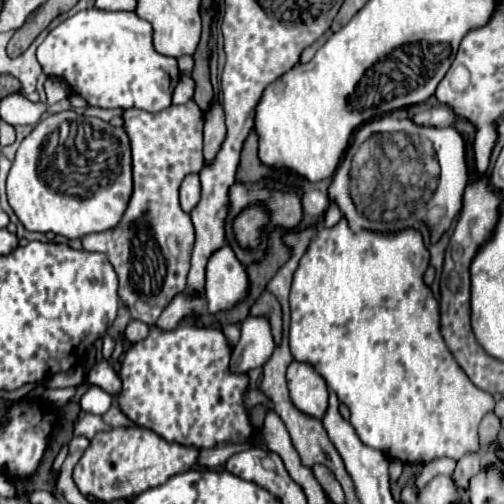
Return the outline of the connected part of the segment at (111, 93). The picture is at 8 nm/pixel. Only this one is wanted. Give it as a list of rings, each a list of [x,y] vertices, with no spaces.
[[[85,9],[75,13],[73,17],[65,19],[57,25],[45,41],[37,49],[37,61],[43,67],[47,77],[57,77],[65,81],[71,93],[81,95],[91,107],[137,107],[143,111],[161,111],[171,105],[173,89],[179,81],[177,59],[159,55],[151,43],[153,27],[145,19],[141,19],[135,11],[101,11],[101,9]]]

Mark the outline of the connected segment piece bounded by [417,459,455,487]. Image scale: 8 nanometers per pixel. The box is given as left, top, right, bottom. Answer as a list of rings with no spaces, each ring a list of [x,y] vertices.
[[[435,459],[435,461],[429,461],[429,463],[423,465],[421,475],[417,477],[417,487],[427,485],[435,475],[441,475],[441,473],[449,475],[449,473],[453,473],[453,469],[455,469],[455,461],[453,459]]]

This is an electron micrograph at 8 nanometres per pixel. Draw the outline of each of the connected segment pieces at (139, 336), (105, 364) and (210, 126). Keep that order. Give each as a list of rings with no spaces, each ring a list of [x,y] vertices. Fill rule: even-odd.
[[[132,320],[126,327],[128,340],[132,343],[142,341],[149,334],[150,327],[139,320]]]
[[[101,359],[99,363],[95,363],[91,367],[91,371],[87,373],[87,383],[97,385],[111,395],[117,395],[121,391],[121,381],[119,381],[117,373],[113,371],[113,367],[109,365],[109,361],[105,361],[105,359]]]
[[[213,101],[205,113],[205,149],[203,149],[205,163],[211,163],[215,159],[215,153],[219,151],[223,139],[225,139],[223,105],[219,101]]]

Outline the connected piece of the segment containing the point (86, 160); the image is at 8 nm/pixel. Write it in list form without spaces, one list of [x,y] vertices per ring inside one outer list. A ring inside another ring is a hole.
[[[63,111],[57,115],[49,115],[39,121],[35,129],[21,141],[17,149],[17,157],[7,177],[7,197],[9,205],[23,223],[27,231],[37,233],[55,233],[63,235],[69,241],[83,239],[89,233],[103,233],[115,227],[127,209],[127,201],[131,197],[133,181],[131,181],[131,149],[129,139],[121,127],[111,127],[109,123],[93,117],[79,115],[75,111]],[[51,135],[59,135],[57,147],[53,153],[53,165],[45,159],[43,149]]]

